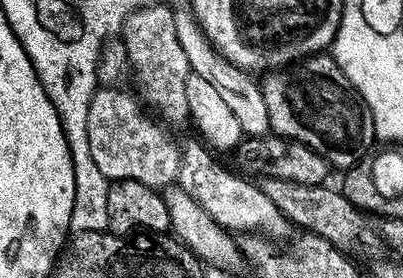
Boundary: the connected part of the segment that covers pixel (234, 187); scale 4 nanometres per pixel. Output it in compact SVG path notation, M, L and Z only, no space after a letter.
M201 142L198 143L185 144L182 153L182 172L178 174L181 190L192 196L219 226L231 233L246 231L242 233L257 233L262 237L278 237L274 235L284 234L286 227L288 228L288 220L280 213L280 209L276 209L276 205L272 205L272 201L268 201L268 197L263 193L261 186L257 182L249 183L248 180L241 179L240 176L226 171L225 165L217 163L213 159L215 156Z

